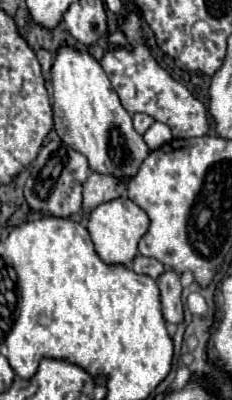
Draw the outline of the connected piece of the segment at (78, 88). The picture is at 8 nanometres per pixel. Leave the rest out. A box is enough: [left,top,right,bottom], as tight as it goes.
[51,44,149,176]

